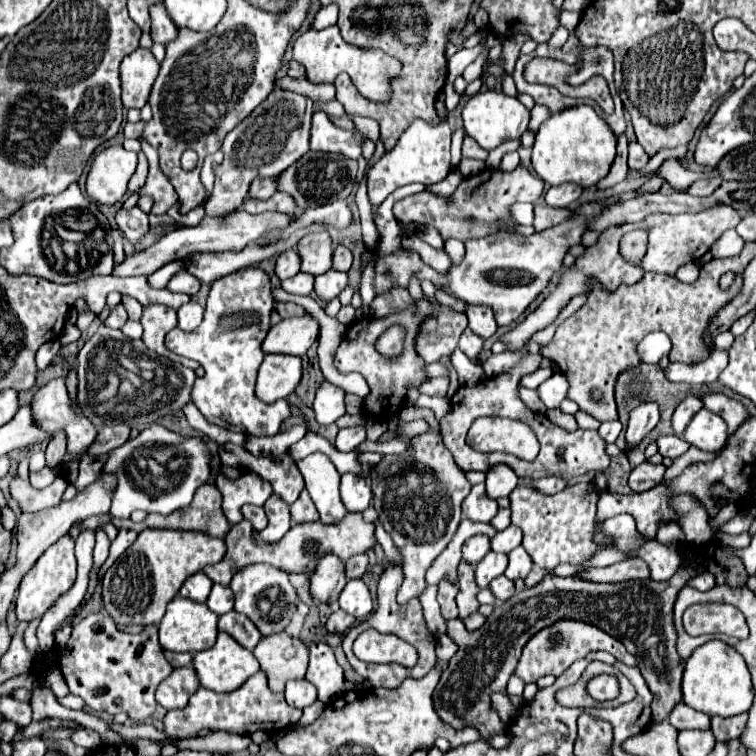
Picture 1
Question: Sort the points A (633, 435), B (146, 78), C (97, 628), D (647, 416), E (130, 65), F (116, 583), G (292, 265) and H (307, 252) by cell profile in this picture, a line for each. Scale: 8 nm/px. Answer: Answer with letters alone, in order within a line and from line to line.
A D
B E
C
F
G
H

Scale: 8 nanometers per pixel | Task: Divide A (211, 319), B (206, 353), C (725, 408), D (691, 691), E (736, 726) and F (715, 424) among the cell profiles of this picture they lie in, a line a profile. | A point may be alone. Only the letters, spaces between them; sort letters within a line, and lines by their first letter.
A B
C
D
E
F

